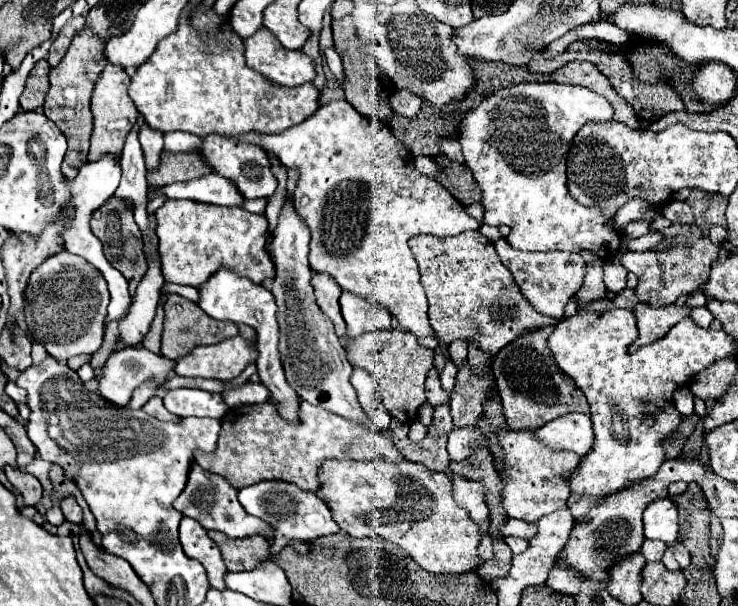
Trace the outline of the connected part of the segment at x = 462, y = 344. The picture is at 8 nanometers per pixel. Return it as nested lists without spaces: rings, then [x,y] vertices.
[[[456,340],[453,341],[449,345],[449,353],[452,355],[452,361],[454,361],[454,365],[464,365],[467,361],[468,357],[468,343],[464,340]]]

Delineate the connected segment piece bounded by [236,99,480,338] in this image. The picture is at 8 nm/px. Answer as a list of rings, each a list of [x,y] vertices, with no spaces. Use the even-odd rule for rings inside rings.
[[[342,99],[318,107],[318,111],[306,121],[278,135],[264,135],[254,131],[236,135],[236,139],[274,153],[286,167],[300,169],[294,201],[296,209],[300,209],[300,217],[308,221],[312,233],[308,259],[314,271],[330,273],[336,277],[342,289],[362,295],[378,305],[386,305],[388,311],[398,319],[400,327],[414,333],[417,338],[436,336],[428,325],[428,301],[424,287],[420,285],[418,265],[408,247],[408,239],[418,233],[458,235],[468,229],[480,229],[480,225],[476,225],[468,213],[464,213],[464,205],[460,205],[460,201],[448,193],[448,189],[444,189],[436,179],[424,177],[416,171],[412,153],[400,139],[396,139],[388,123],[358,113],[346,99]]]

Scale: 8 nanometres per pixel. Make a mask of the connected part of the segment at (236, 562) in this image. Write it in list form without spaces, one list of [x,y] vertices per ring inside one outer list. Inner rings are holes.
[[[210,531],[208,535],[218,545],[228,571],[252,571],[270,555],[270,543],[264,537],[230,539],[216,531]]]

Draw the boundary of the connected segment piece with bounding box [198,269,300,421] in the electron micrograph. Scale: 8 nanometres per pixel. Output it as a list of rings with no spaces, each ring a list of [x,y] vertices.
[[[220,269],[212,279],[208,279],[204,283],[204,287],[200,287],[200,303],[198,303],[210,317],[214,319],[228,319],[234,323],[246,323],[250,327],[256,329],[258,333],[258,359],[256,359],[256,367],[258,367],[258,375],[260,381],[264,381],[264,385],[270,389],[272,397],[270,403],[276,403],[280,413],[284,415],[284,419],[288,421],[296,421],[296,409],[298,409],[298,395],[294,393],[294,389],[288,385],[286,377],[284,377],[284,369],[278,357],[278,329],[276,329],[276,303],[272,293],[262,287],[256,285],[244,277],[234,275],[228,269]]]

